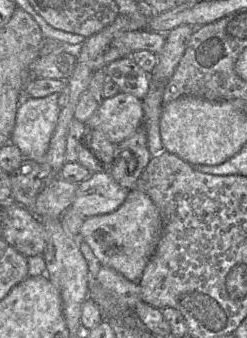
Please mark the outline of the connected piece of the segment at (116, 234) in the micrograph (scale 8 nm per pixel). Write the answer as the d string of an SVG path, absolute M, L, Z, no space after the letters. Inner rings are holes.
M133 188L114 212L86 218L78 238L91 247L102 266L117 271L132 282L139 282L156 251L162 228L162 218L157 206L146 193Z

